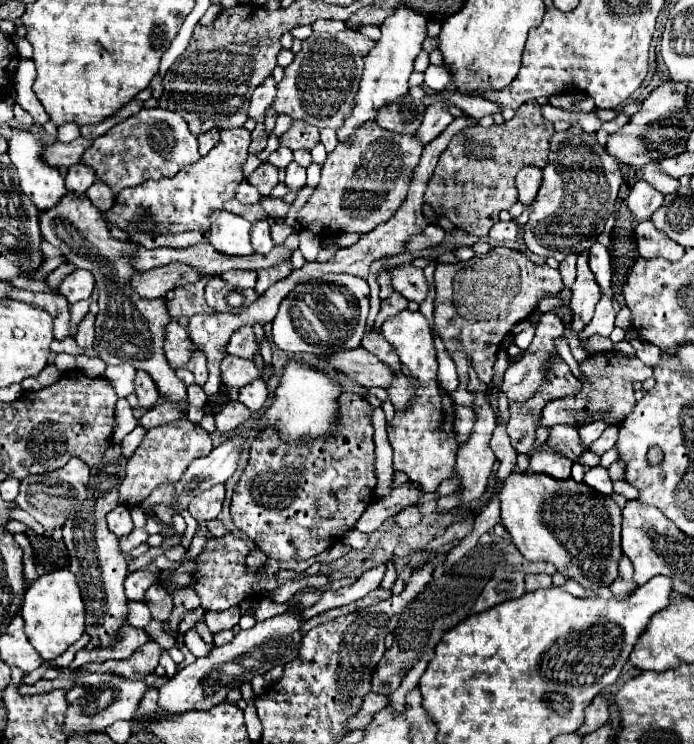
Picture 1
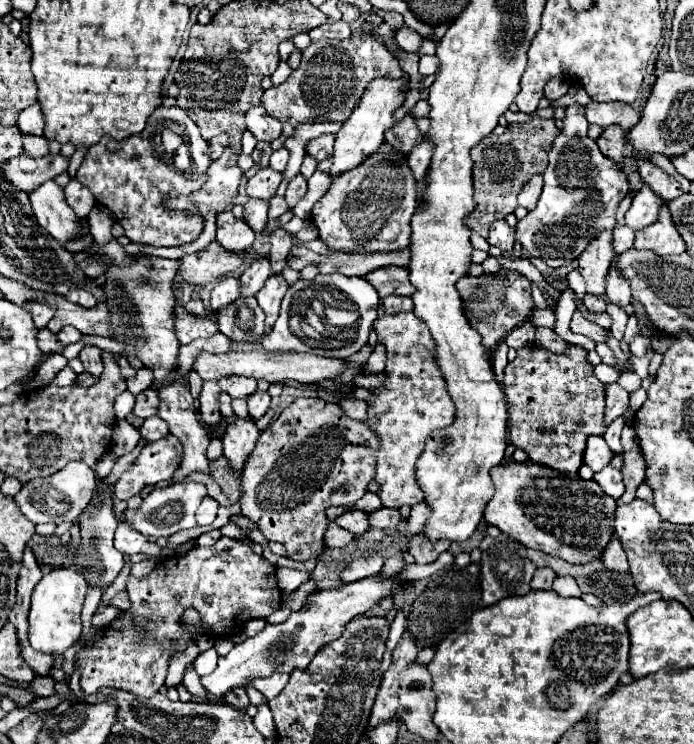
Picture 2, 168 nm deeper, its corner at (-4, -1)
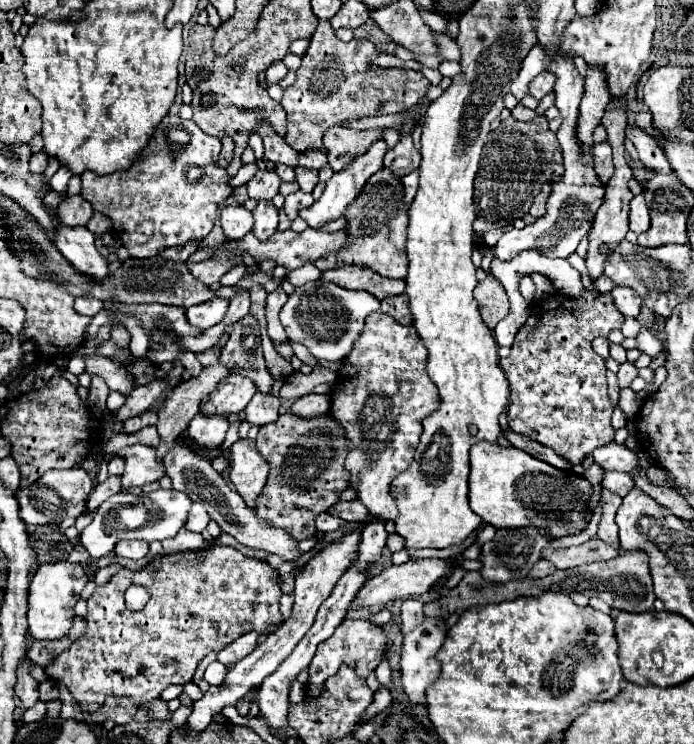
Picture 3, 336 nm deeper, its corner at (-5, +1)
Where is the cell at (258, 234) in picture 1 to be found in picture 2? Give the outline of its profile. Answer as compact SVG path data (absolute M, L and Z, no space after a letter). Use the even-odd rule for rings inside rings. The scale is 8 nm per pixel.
M257 256L251 266L241 274L241 298L251 298L257 296L265 280L271 276L271 262L267 258Z

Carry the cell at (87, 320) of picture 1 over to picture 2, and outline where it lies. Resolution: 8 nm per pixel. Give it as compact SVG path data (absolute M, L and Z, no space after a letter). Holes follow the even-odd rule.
M85 346L79 354L79 360L85 366L85 372L89 372L91 376L101 376L103 372L103 362L101 362L101 350L97 346Z

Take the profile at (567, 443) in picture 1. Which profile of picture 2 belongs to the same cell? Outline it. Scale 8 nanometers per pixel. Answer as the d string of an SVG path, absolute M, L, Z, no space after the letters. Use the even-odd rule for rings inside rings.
M589 436L587 440L587 450L585 450L585 464L593 470L599 472L601 468L609 466L613 460L613 452L611 448L605 444L605 440L601 436Z

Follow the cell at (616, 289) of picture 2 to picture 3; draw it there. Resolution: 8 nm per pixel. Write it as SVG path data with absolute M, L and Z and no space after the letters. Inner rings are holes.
M614 286L614 290L612 290L610 294L612 294L612 298L614 298L616 308L618 308L624 316L632 316L632 318L638 316L640 306L642 306L642 300L640 300L640 296L636 294L634 288L630 288L630 286Z

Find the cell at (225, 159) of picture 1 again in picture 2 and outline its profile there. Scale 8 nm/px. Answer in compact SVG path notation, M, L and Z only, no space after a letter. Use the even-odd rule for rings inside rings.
M225 148L221 158L209 166L207 182L201 186L201 190L193 192L191 196L169 198L167 206L173 210L195 208L203 216L209 210L223 212L237 196L237 188L239 188L241 178L243 178L243 172L237 166L237 154L233 154L231 148Z

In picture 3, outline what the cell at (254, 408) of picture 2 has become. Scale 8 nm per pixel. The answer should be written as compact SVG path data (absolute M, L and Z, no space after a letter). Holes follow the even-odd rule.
M256 392L254 398L248 402L246 406L246 420L254 426L264 426L270 424L274 420L278 420L278 408L280 408L280 400L274 394L262 394Z

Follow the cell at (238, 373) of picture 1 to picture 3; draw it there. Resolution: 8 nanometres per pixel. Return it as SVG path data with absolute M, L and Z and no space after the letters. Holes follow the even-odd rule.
M230 374L224 378L218 388L210 394L208 402L200 408L200 412L212 412L212 414L222 414L228 416L230 412L242 412L246 404L252 400L256 394L256 384L244 376L244 374Z

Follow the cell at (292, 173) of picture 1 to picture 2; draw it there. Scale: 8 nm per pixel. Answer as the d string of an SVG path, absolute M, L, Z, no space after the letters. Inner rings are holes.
M299 174L299 176L293 178L293 180L289 182L289 186L287 186L287 192L285 192L287 206L293 208L293 206L305 196L305 192L307 192L307 182L305 182L305 178Z

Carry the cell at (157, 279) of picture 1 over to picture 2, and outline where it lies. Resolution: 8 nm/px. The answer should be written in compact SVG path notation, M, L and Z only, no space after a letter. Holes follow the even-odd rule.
M213 240L205 250L191 254L191 256L183 256L183 264L177 272L177 280L179 282L189 282L189 284L209 284L219 280L221 276L233 272L235 268L239 268L241 264L245 264L245 252L225 252L225 248L221 248L221 244L217 244L217 240Z

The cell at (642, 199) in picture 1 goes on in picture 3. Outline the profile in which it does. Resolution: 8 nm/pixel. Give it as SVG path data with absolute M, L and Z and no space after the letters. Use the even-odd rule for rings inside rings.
M638 194L630 200L630 230L636 234L646 232L650 226L650 214L644 200L644 194Z

